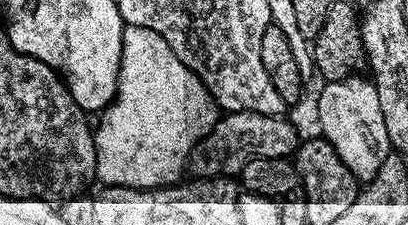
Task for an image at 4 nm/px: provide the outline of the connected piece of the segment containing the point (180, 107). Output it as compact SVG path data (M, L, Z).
M129 25L123 31L115 99L99 119L93 129L96 178L107 187L162 189L182 178L195 144L215 126L217 106L202 79L173 55L157 31Z

